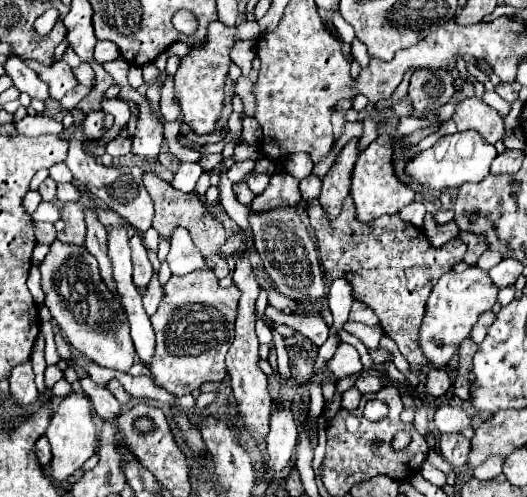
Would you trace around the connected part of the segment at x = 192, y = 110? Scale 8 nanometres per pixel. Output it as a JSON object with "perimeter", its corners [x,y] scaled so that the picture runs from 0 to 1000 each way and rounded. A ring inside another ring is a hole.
{"perimeter":[[[406,40],[395,48],[395,68],[387,76],[387,85],[380,93],[364,93],[361,105],[342,117],[342,133],[338,133],[338,145],[330,149],[330,197],[342,205],[342,233],[345,233],[345,245],[342,249],[353,249],[372,274],[395,274],[410,262],[410,249],[414,249],[414,237],[417,237],[417,225],[425,217],[425,169],[429,169],[429,157],[433,157],[433,141],[436,141],[436,101],[452,89],[452,85],[463,85],[463,80],[486,80],[493,72],[493,56],[490,56],[490,44],[486,40],[463,40],[448,52],[429,52],[421,48],[417,40]]]}

